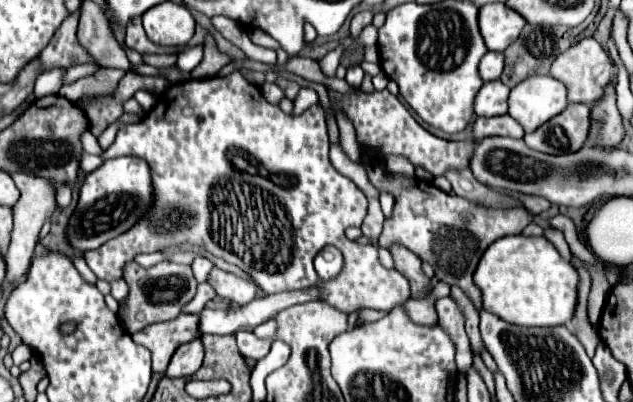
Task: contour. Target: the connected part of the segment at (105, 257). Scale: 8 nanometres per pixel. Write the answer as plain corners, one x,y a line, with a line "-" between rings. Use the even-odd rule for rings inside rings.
227,74
227,76
215,76
215,78
203,78
203,80
187,80
187,82
177,82
177,84
171,84
163,94
159,94
155,106
145,114
145,118
141,118
139,122
135,124
123,124
119,130
117,130
117,136
115,136
115,142
101,154
103,160
109,160
109,158
119,158
119,156
137,156
137,158
143,158
147,160
149,168
151,168
151,182
155,184
155,204
151,204
151,212
147,212
147,216
143,216
143,220
139,220
139,224
135,224
135,228
129,228
127,232
115,236
113,240
109,240
107,244
103,244
101,248
97,250
91,250
91,252
85,252
83,258
87,262
87,266
95,272
95,276
99,280
107,280
107,282
113,282
113,280
119,280
123,276
123,268
127,262
133,262
137,254
143,254
143,252
161,252
169,246
185,246
185,242
189,244
195,244
195,246
203,246
207,252
211,252
213,256
217,258
223,258
225,262
231,262
235,266
239,266
241,270
245,270
247,274
253,276
253,280
261,286
261,290
265,294
279,294
279,292
293,292
293,290
307,290
307,288
319,288
321,292
321,298
323,302
331,304
333,308
339,308
341,312
345,314
351,314
359,308
373,308
373,310
383,310
383,312
391,312
397,304
401,304
403,300
409,298
409,280
399,274
397,270
387,270
379,264
377,260
377,248
373,246
359,246
357,242
351,242
347,240
345,236
345,228
349,226
361,226
363,218
367,216
367,198
365,194
345,176
341,176
331,160
329,160
329,136
327,136
327,114
321,106
321,102
313,104
309,110
305,110
301,116
297,118
291,118
287,114
283,114
279,110
279,106
275,104
269,104
261,90
253,84
249,84
247,80
243,80
241,74
-
327,244
333,244
335,248
341,250
343,254
343,268
339,272
337,278
331,278
331,280
321,280
313,268
313,260
317,256
317,252
327,246

